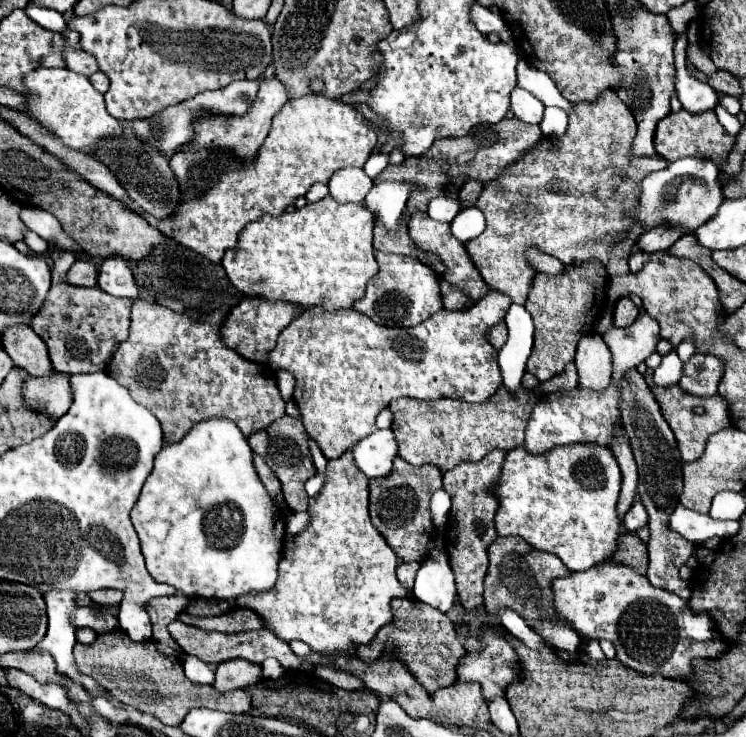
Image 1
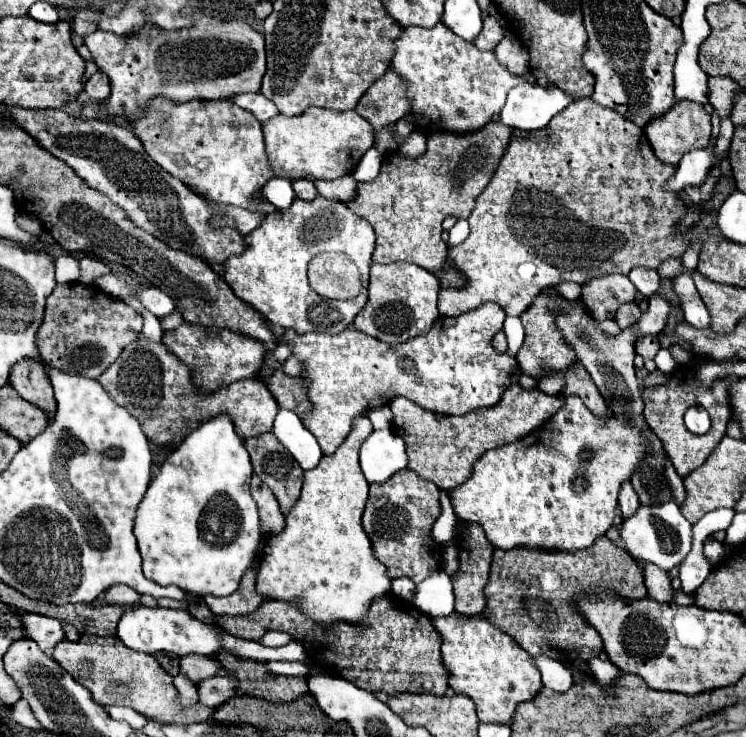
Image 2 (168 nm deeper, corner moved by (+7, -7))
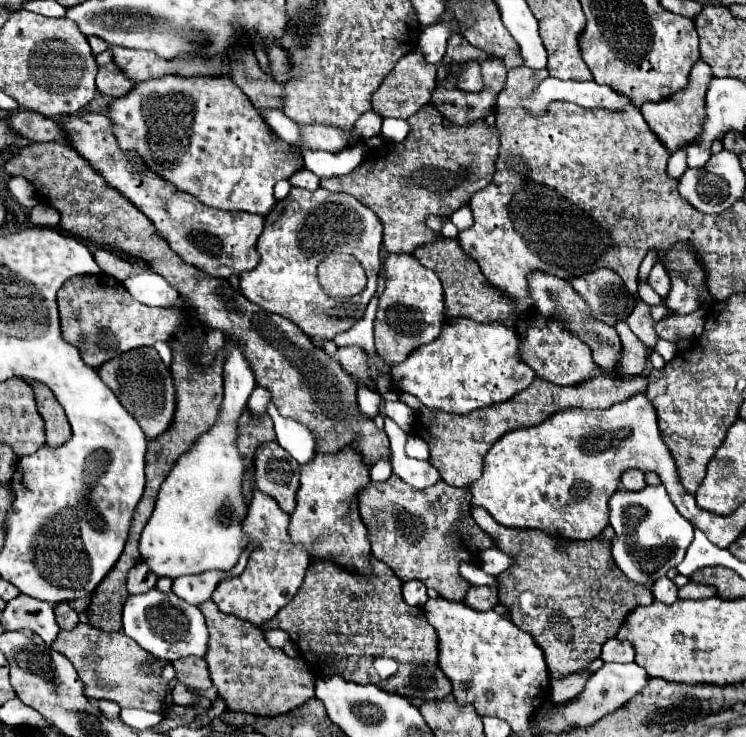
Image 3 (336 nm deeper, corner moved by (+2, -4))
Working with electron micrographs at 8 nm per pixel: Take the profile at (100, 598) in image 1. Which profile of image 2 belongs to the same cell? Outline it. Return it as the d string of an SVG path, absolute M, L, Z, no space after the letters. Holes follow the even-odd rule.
M113 585L111 589L105 591L103 599L105 599L105 603L109 603L109 605L135 605L135 603L139 601L139 595L137 595L137 591L133 591L131 587Z

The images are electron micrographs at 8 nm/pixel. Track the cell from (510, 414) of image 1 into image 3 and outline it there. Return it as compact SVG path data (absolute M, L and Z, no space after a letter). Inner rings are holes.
M600 372L598 376L590 378L590 382L580 382L574 386L558 386L558 384L536 378L526 390L518 392L514 398L510 398L502 404L492 404L492 406L474 410L464 416L448 414L448 412L430 412L426 406L422 406L418 402L418 398L414 398L406 392L400 394L400 400L406 402L416 412L416 424L414 424L412 432L418 434L430 446L430 464L440 472L442 480L456 488L468 488L474 480L480 478L486 452L506 432L512 432L514 428L538 426L552 414L568 410L568 408L606 410L616 402L622 402L638 392L644 392L646 388L648 388L646 376L636 376L636 378L624 380L624 378L612 378L606 372Z

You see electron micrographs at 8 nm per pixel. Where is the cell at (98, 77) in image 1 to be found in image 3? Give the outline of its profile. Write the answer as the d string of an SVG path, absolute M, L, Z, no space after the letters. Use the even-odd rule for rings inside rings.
M110 62L110 64L98 68L96 88L98 88L98 92L102 92L104 96L120 98L120 96L124 96L132 86L134 86L134 84L130 84L130 80L122 74L122 70L120 70L114 62Z

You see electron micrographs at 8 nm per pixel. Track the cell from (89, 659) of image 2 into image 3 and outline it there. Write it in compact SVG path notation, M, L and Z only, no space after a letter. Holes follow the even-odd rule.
M78 622L72 630L60 630L58 638L52 642L52 648L74 664L78 676L84 682L86 698L112 700L122 708L142 708L148 712L162 712L166 708L170 686L162 682L160 670L152 674L140 670L142 664L156 660L156 656L142 650L132 638L126 638L123 632L104 632L92 628L86 622Z

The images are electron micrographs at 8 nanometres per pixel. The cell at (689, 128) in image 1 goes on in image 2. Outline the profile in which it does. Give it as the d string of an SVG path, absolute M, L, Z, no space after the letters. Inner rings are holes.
M681 101L681 103L673 105L663 117L653 119L643 131L655 151L655 157L663 163L677 165L685 151L707 147L707 139L711 139L711 129L707 129L707 121L711 121L711 115L703 109L703 105L691 103L691 101Z

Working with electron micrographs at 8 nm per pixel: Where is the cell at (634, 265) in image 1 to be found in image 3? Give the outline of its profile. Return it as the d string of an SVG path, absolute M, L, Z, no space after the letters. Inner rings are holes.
M658 262L654 264L650 276L648 276L648 284L660 294L660 298L666 298L668 292L670 292L670 276L666 272L666 268Z

